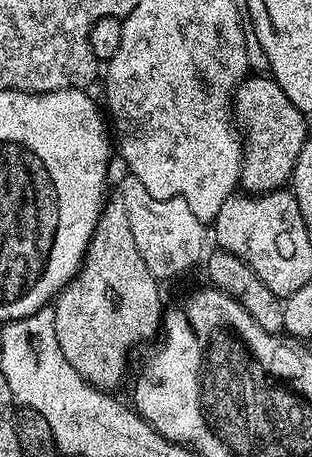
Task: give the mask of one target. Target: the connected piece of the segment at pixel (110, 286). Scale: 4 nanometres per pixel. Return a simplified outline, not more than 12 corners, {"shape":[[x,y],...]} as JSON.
{"shape":[[124,200],[103,202],[54,298],[66,363],[115,390],[166,301]]}

